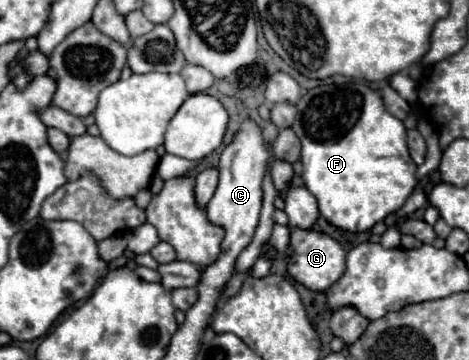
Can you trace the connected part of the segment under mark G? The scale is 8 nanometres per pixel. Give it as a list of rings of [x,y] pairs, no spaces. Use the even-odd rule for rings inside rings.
[[[291,229],[291,257],[289,257],[289,265],[287,265],[287,271],[289,275],[305,285],[307,289],[311,291],[317,291],[317,293],[323,293],[327,291],[335,281],[339,281],[339,277],[343,275],[343,269],[345,269],[345,249],[341,247],[341,243],[337,243],[335,239],[331,239],[329,235],[325,233],[319,233],[319,231],[313,231],[313,229]]]

